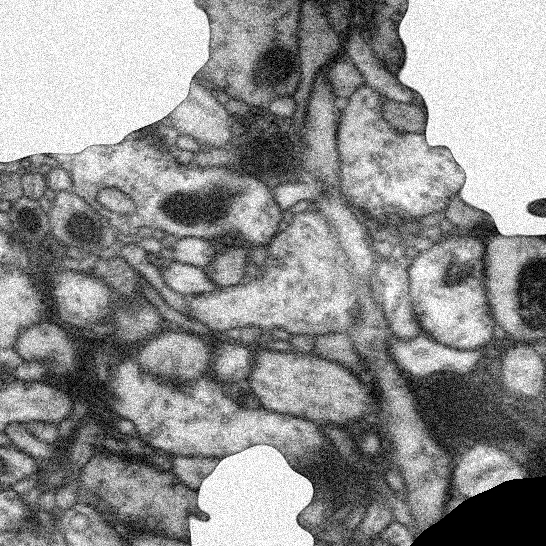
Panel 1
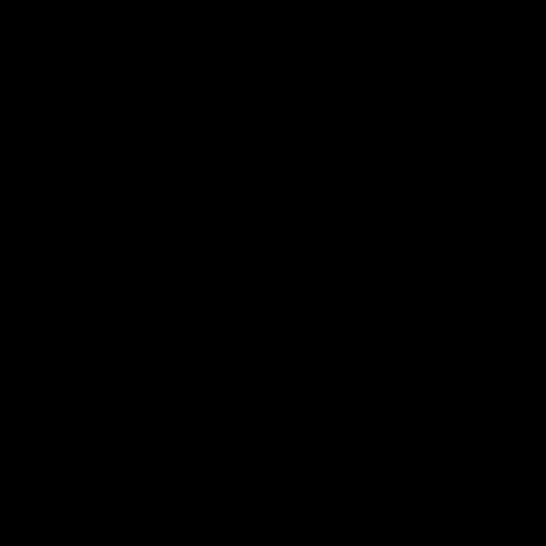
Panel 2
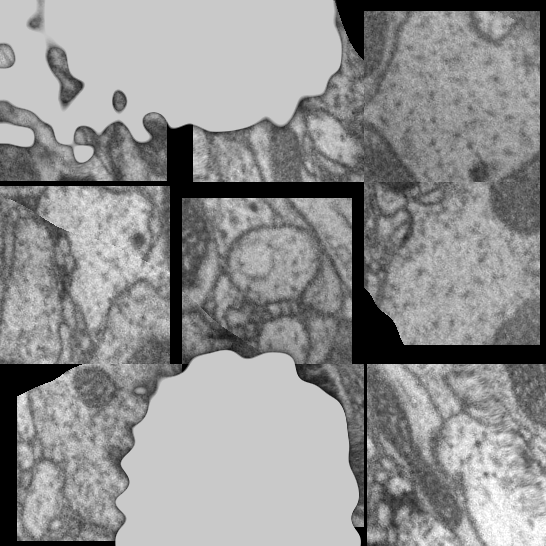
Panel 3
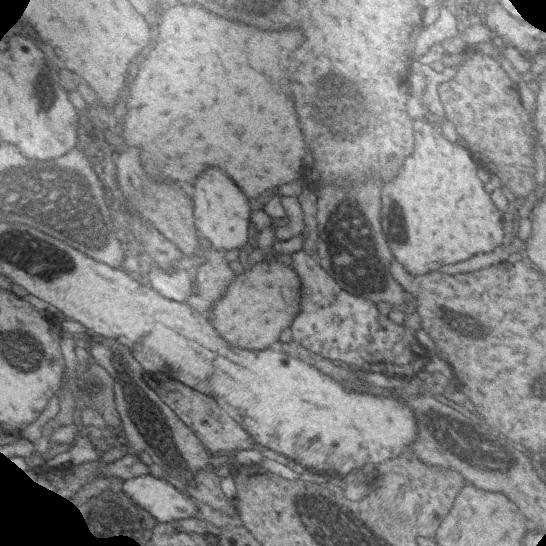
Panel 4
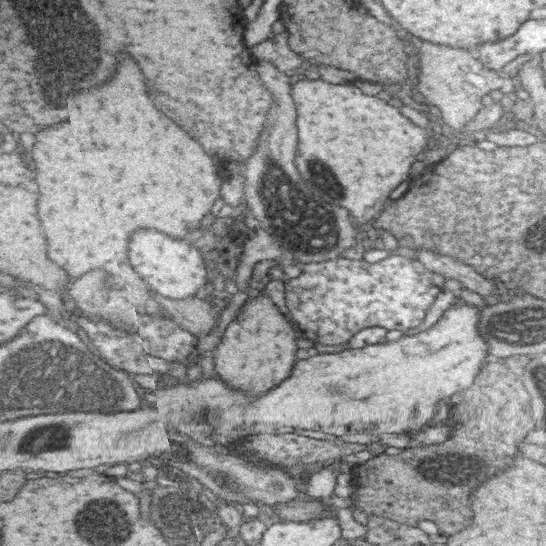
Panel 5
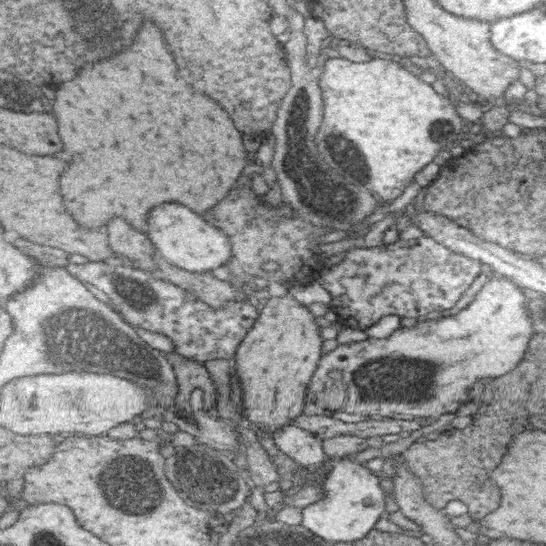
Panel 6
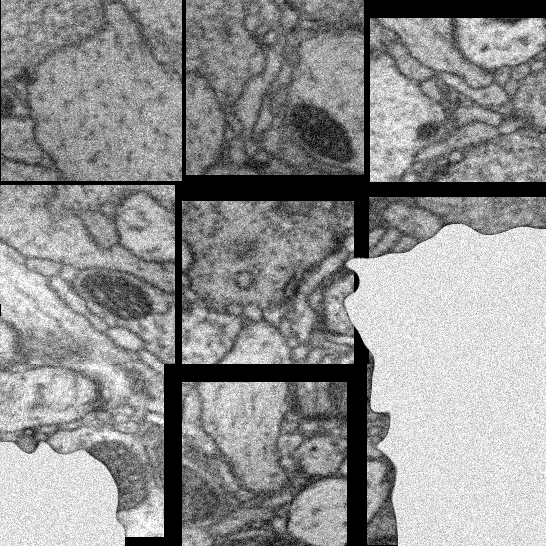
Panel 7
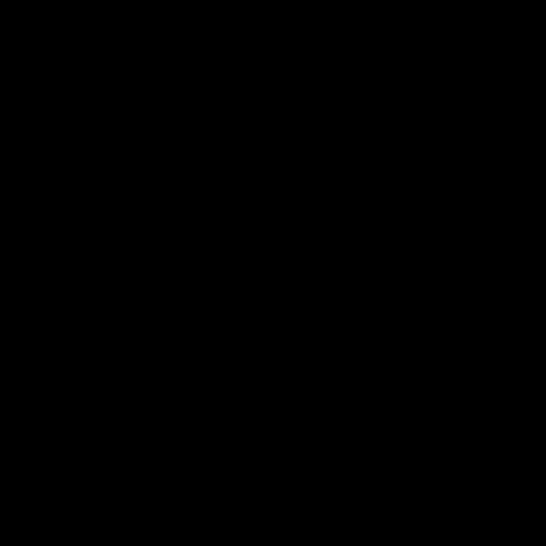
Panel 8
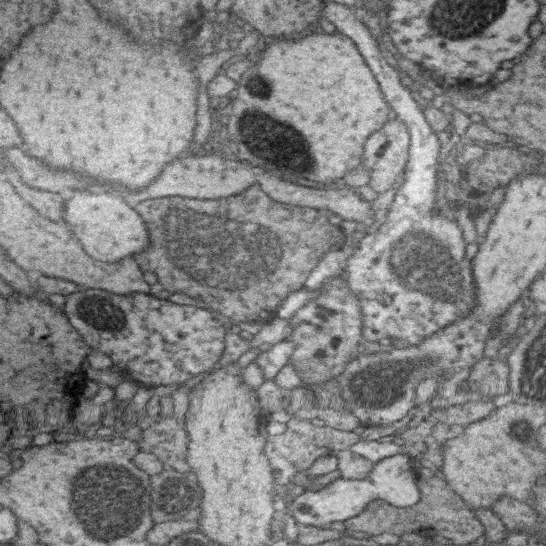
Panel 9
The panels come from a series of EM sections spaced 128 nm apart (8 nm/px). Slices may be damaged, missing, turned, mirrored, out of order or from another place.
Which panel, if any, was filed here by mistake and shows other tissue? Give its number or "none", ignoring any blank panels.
1

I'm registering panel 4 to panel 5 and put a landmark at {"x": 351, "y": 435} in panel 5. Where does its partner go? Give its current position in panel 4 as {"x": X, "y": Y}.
{"x": 270, "y": 441}

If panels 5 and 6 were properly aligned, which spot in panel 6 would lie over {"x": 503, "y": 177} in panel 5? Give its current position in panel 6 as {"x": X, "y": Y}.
{"x": 538, "y": 160}

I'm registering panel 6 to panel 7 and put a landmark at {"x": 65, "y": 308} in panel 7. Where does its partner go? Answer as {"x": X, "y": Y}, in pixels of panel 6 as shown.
{"x": 81, "y": 302}

